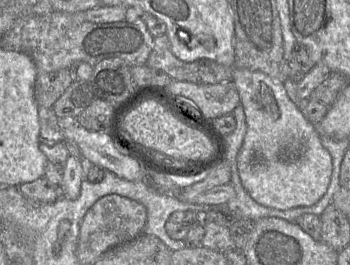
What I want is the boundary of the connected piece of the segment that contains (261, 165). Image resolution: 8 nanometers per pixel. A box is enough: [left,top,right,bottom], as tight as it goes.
[232,68,332,210]

